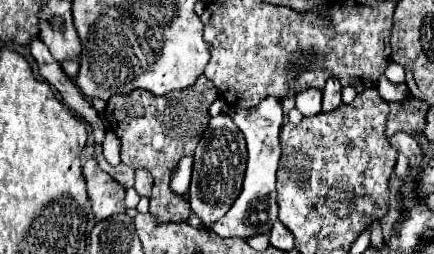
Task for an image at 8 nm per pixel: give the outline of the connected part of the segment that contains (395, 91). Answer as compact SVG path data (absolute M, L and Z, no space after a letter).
M385 74L377 82L377 90L379 90L381 98L385 98L385 100L403 100L409 96L407 84L393 84L385 78Z

